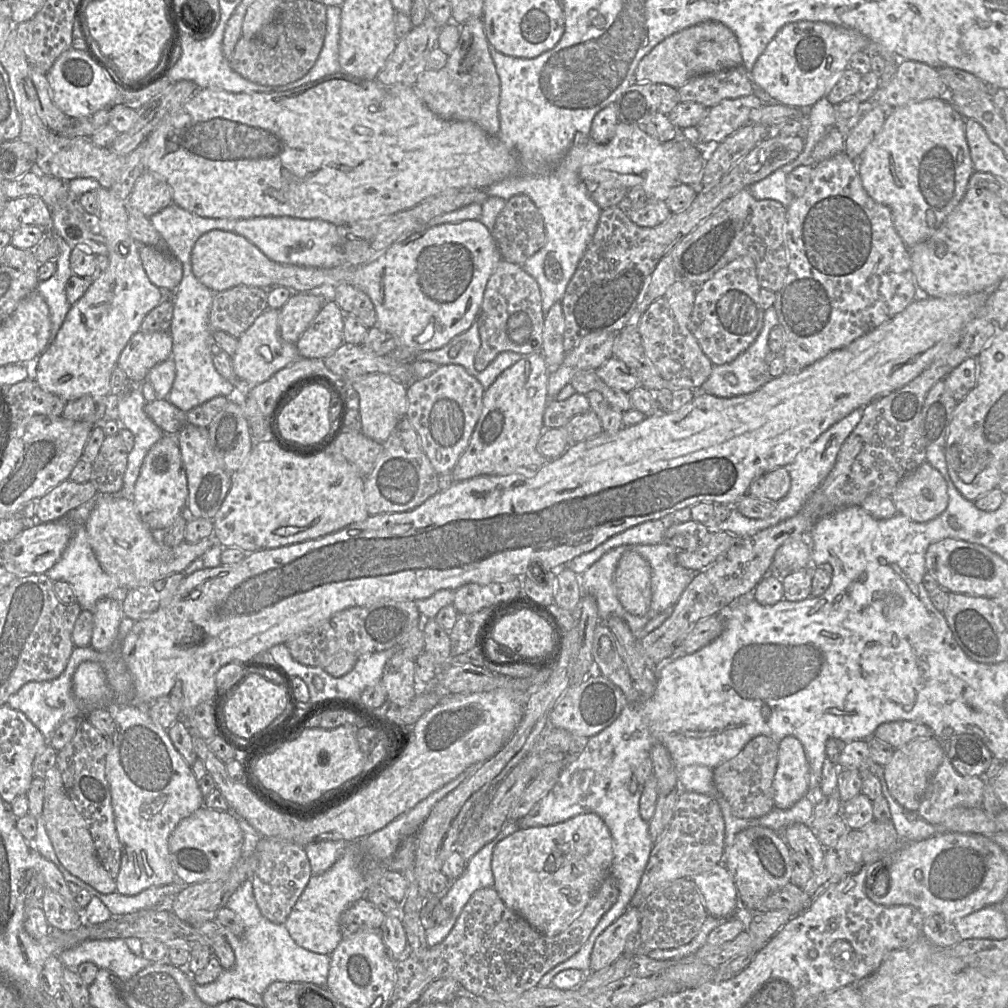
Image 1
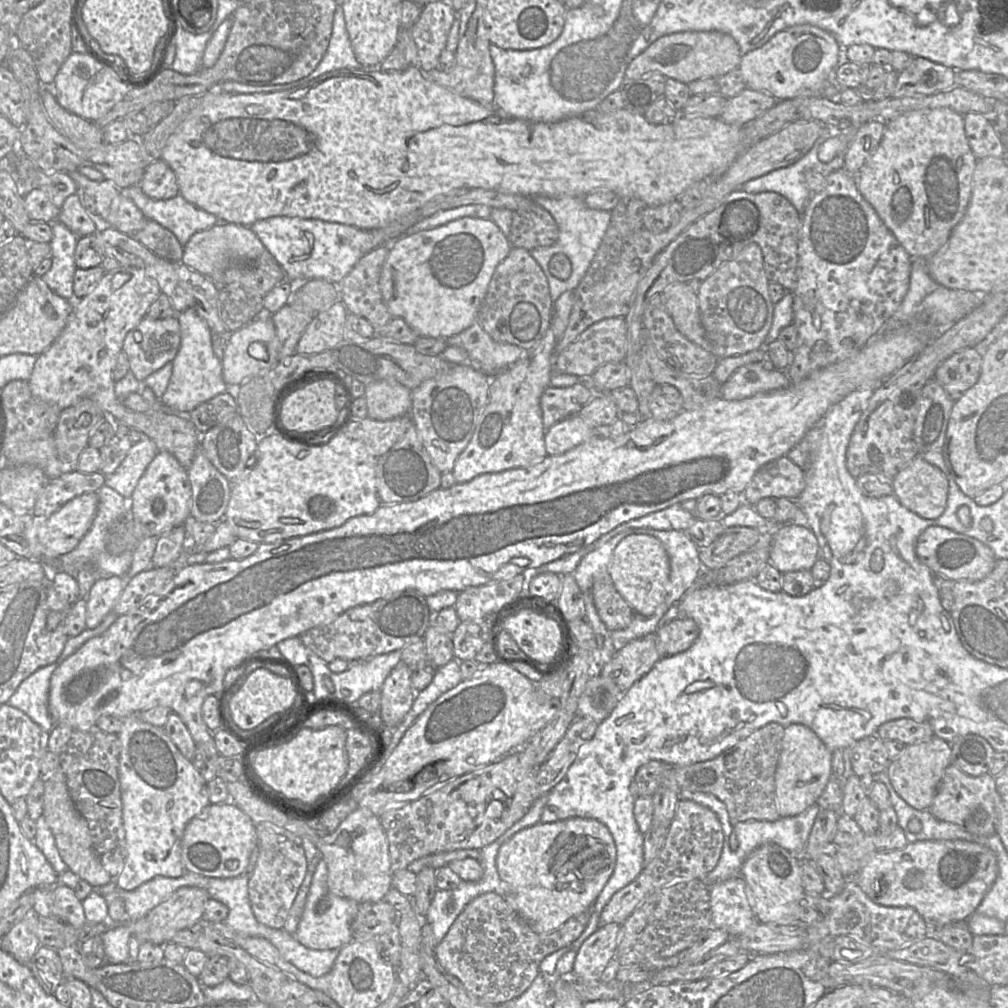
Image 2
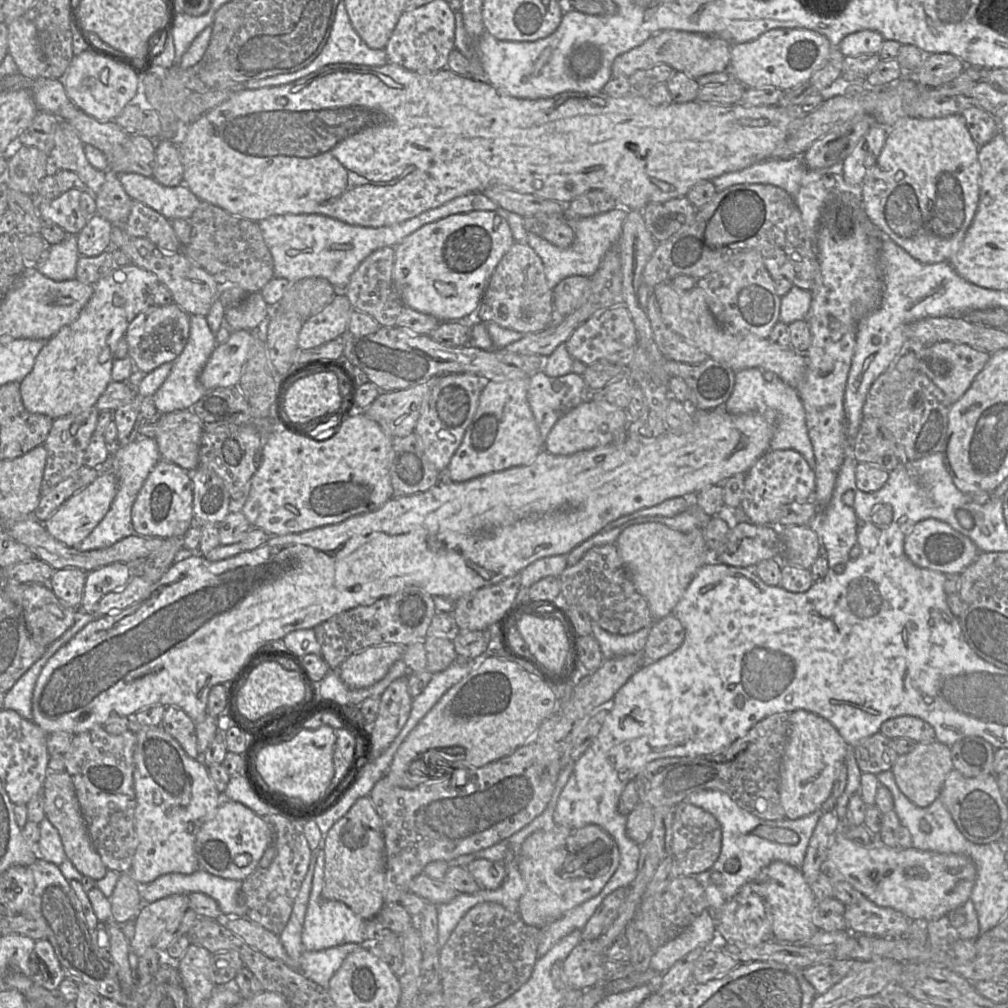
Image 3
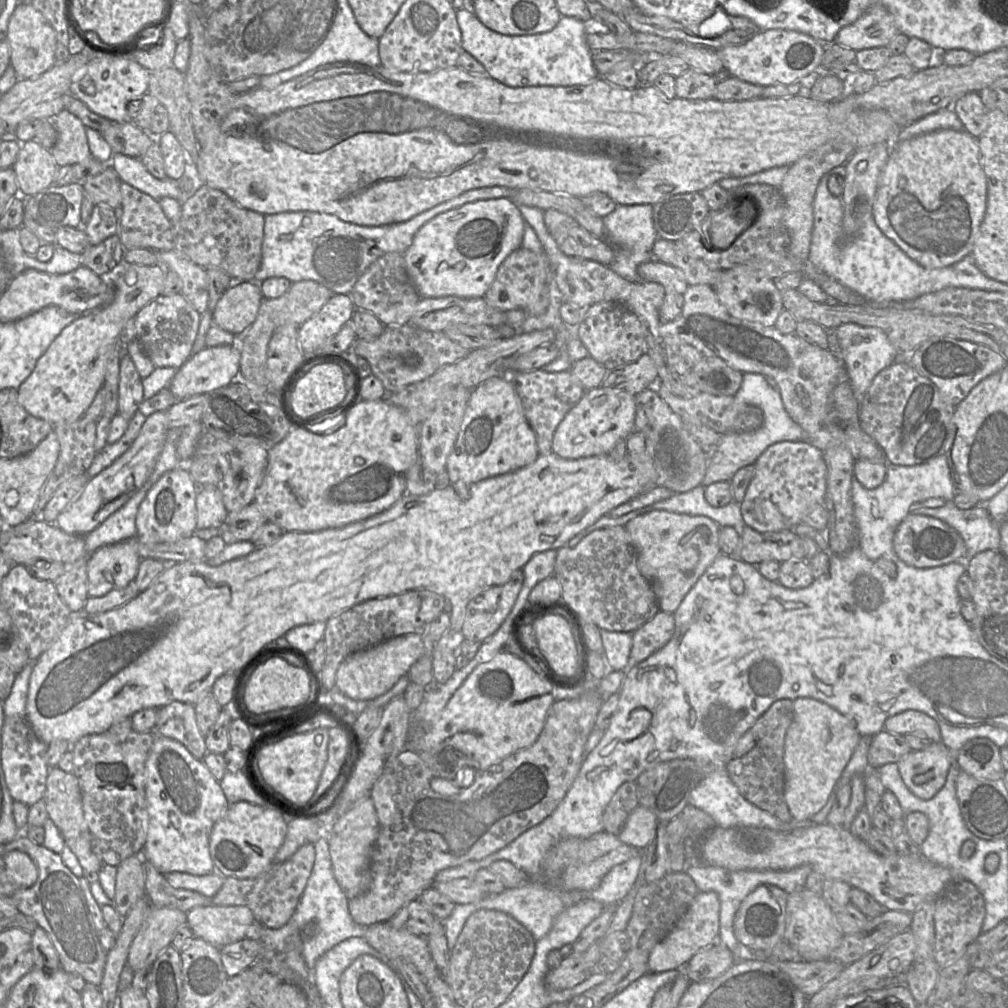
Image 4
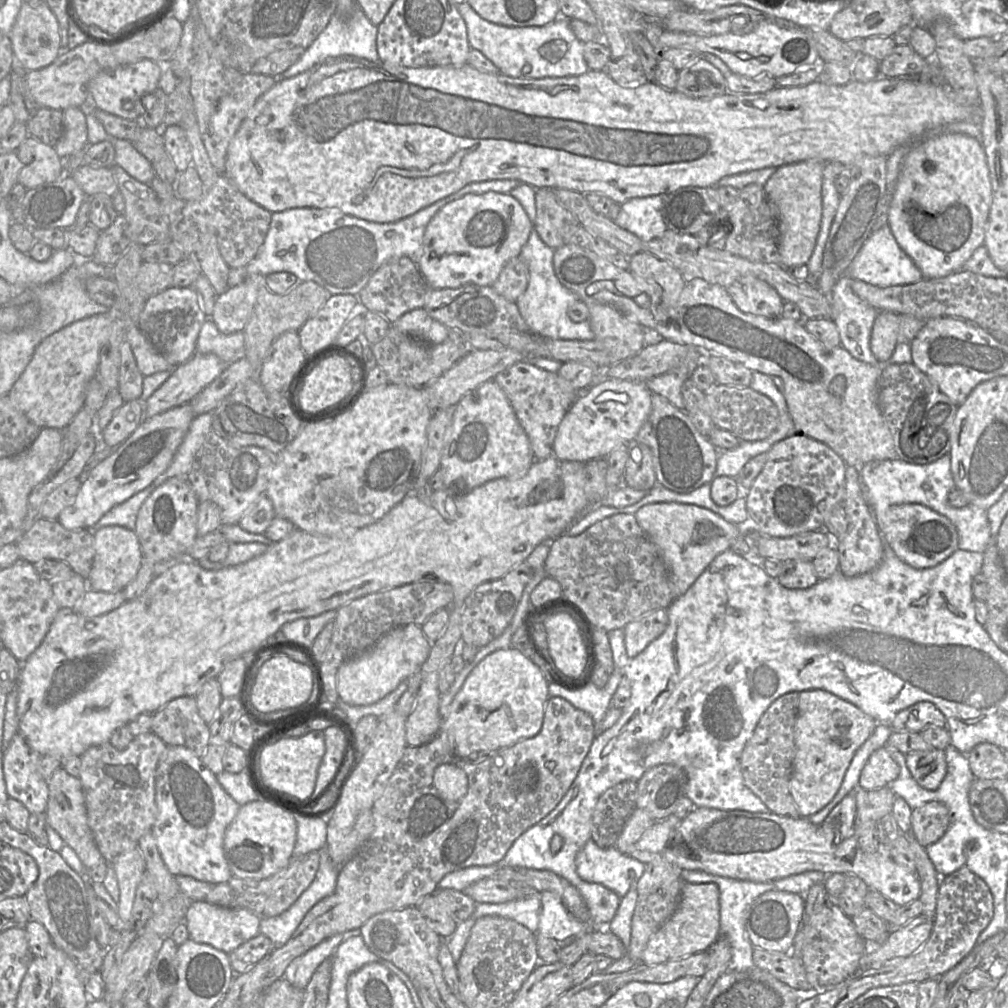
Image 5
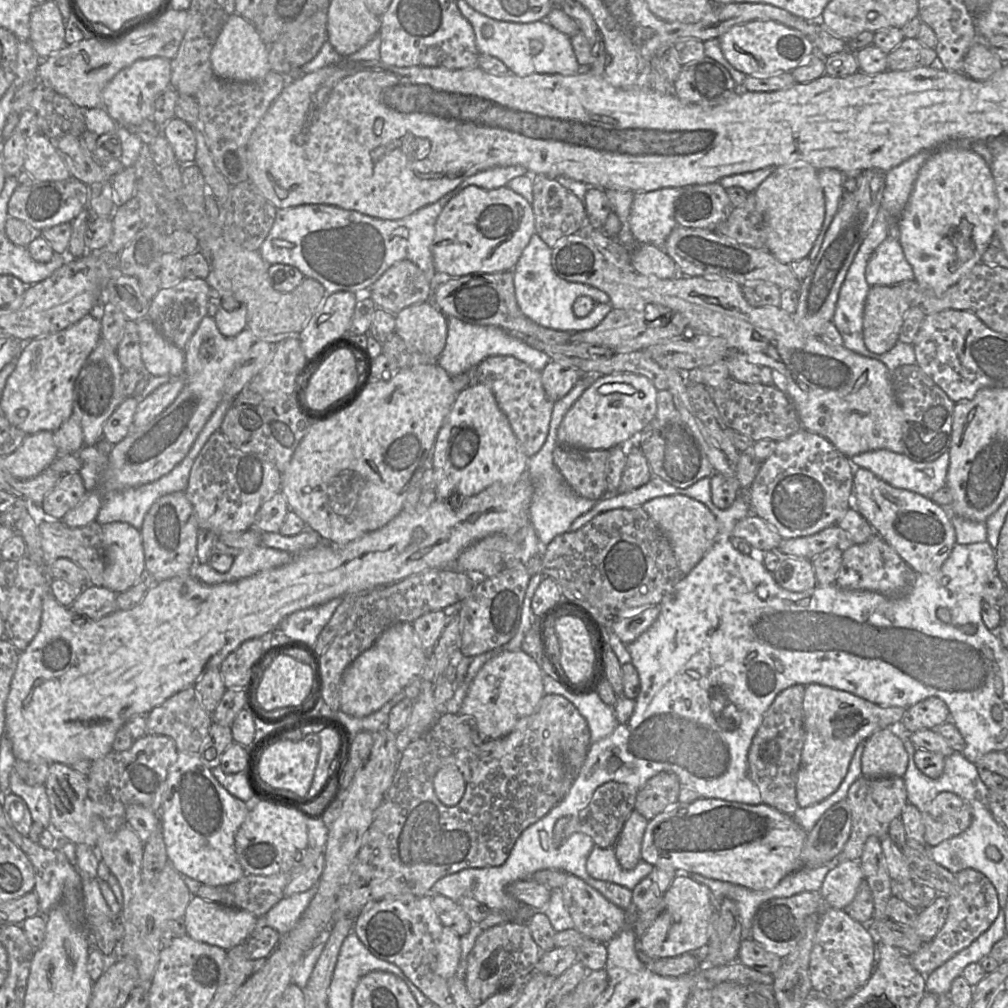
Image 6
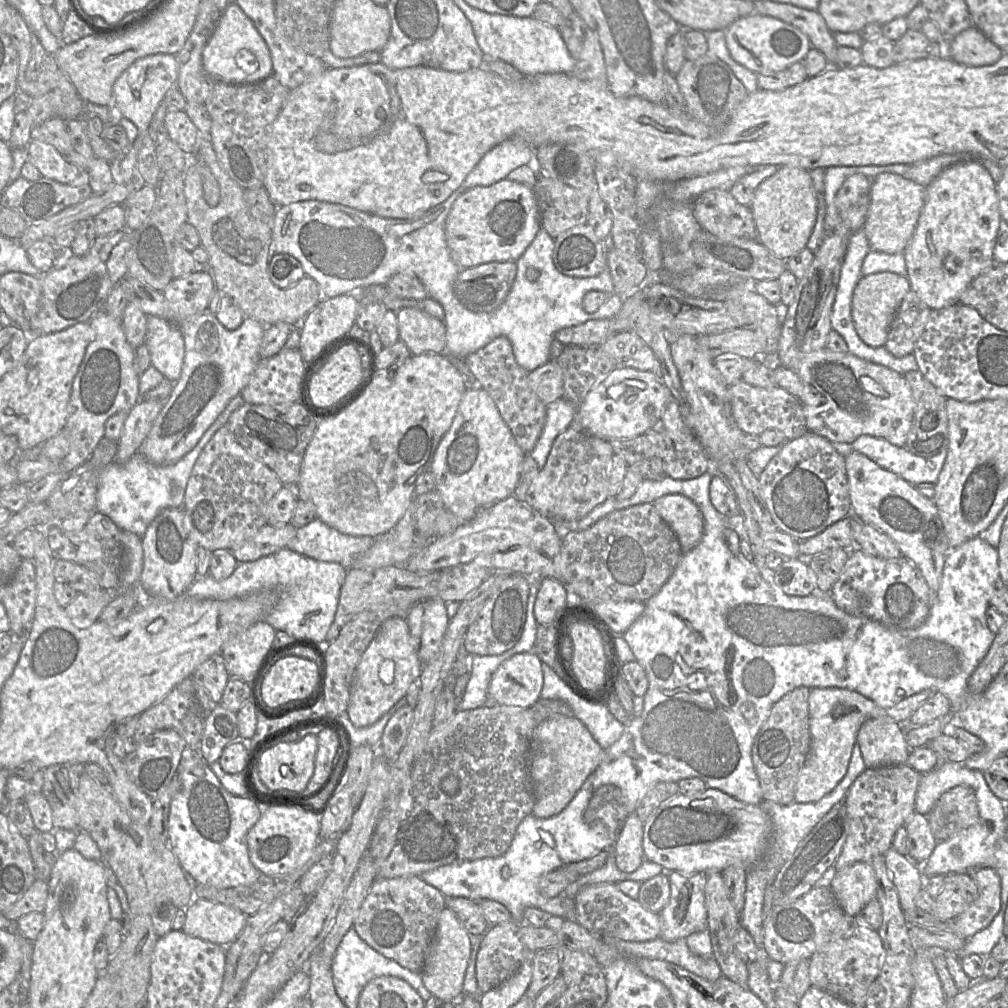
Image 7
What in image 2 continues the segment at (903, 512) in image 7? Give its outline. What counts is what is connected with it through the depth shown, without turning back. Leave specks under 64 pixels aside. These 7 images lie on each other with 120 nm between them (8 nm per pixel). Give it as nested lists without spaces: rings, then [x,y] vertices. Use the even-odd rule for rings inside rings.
[[[930,526],[919,536],[916,555],[934,574],[953,581],[980,581],[993,570],[997,558],[992,550],[978,540],[941,526]]]

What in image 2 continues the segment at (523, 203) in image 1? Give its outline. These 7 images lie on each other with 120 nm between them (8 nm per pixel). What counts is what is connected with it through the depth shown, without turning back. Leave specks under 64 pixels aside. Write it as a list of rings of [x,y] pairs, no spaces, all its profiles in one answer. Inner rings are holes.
[[[532,202],[525,209],[512,211],[512,222],[507,240],[512,248],[531,251],[553,245],[558,239],[558,227],[552,215]]]

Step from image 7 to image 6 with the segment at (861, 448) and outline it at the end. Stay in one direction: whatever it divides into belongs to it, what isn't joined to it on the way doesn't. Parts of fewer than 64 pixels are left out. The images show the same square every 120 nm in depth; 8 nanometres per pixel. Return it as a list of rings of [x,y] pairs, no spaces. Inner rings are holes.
[[[880,449],[864,452],[850,458],[856,468],[865,468],[889,485],[906,489],[922,496],[931,498],[939,489],[945,487],[949,466],[949,452],[946,451],[932,462],[916,462],[903,453]]]

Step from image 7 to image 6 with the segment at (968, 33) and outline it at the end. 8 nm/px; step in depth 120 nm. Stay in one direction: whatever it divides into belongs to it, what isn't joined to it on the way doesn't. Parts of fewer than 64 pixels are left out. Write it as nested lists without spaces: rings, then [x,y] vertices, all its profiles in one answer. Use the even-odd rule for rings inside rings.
[[[978,38],[964,57],[963,72],[975,81],[985,81],[994,75],[1004,62]]]

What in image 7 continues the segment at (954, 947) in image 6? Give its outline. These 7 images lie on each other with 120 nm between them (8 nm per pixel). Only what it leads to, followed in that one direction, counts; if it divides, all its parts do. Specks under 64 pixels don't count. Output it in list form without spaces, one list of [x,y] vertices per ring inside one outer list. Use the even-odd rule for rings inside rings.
[[[978,868],[968,872],[979,891],[979,897],[950,922],[950,930],[964,939],[969,939],[987,927],[1001,907],[1001,880],[995,869]]]

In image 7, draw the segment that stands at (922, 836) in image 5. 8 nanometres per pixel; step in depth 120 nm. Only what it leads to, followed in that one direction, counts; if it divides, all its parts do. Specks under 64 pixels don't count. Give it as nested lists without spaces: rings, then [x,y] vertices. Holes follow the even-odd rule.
[[[965,785],[944,792],[927,814],[931,832],[937,841],[943,841],[974,824],[980,815],[974,790]]]

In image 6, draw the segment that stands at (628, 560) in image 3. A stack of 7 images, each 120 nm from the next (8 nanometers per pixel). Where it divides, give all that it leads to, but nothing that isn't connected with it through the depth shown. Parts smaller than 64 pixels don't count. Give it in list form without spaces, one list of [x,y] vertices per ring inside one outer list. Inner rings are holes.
[[[681,494],[657,497],[641,507],[665,533],[681,573],[687,575],[712,547],[719,530],[716,517],[701,502]],[[753,513],[735,525],[732,538],[743,539],[751,547],[764,552],[777,550],[782,541],[782,537],[771,524]]]

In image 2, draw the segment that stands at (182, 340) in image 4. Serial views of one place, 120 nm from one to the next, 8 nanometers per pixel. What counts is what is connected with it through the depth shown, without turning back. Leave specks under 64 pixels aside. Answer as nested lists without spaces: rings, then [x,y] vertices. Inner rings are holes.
[[[145,316],[130,330],[123,342],[122,351],[128,357],[130,371],[138,381],[143,382],[150,374],[173,361],[181,343],[181,330],[177,316],[166,319],[151,319]]]

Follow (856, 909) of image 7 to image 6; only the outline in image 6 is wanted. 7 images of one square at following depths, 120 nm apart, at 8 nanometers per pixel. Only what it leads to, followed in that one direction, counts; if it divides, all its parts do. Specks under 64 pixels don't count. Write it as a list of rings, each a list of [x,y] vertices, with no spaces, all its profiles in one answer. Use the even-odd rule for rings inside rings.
[[[845,860],[834,866],[825,876],[820,894],[828,907],[844,909],[854,899],[864,880],[857,860]]]

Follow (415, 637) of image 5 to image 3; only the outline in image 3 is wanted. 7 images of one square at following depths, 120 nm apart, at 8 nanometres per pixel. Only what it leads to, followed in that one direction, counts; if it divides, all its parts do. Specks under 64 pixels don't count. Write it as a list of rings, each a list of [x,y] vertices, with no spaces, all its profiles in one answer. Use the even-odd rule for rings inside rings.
[[[383,644],[368,647],[347,657],[337,669],[341,680],[351,689],[363,689],[382,680],[391,666],[403,658],[405,647]]]

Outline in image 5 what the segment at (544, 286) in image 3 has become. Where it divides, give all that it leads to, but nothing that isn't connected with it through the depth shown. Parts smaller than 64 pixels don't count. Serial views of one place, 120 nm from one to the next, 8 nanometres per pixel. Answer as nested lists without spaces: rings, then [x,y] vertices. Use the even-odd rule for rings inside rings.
[[[519,255],[504,265],[491,286],[506,300],[516,302],[527,288],[528,278],[528,267]]]

